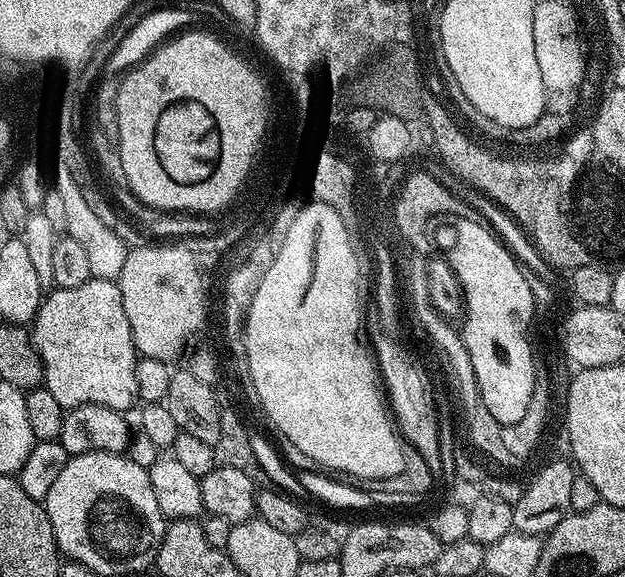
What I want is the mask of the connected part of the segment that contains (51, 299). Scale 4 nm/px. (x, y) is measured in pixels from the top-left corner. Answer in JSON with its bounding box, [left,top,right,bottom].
[33,279,139,413]

